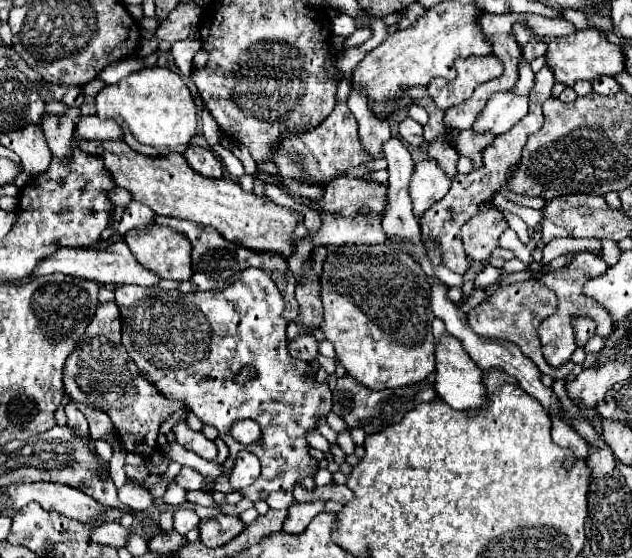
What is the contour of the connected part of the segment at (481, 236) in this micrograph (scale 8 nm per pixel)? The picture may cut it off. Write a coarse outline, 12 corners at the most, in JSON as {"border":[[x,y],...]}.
{"border":[[496,210],[478,212],[462,226],[470,260],[486,260],[508,228]]}

